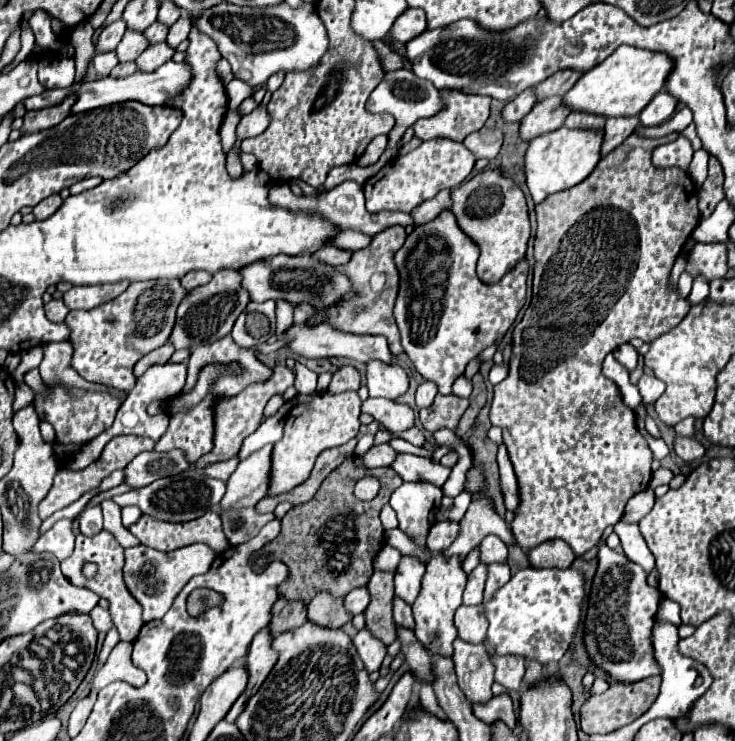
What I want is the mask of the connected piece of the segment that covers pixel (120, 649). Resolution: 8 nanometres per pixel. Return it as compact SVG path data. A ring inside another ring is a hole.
M119 642L107 662L99 668L99 672L95 674L93 682L91 682L91 692L99 692L103 686L115 682L115 680L125 680L131 686L143 686L145 684L145 672L139 670L137 666L133 666L131 662L131 644Z

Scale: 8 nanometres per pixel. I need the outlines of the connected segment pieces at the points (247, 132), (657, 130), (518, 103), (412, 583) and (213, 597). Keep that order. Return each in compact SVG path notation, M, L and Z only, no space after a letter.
M259 106L251 114L241 118L241 122L237 126L237 138L245 140L245 138L251 138L251 136L257 136L257 134L261 134L267 128L267 124L269 124L267 110Z
M685 106L675 113L671 119L656 127L639 126L635 128L635 134L646 138L658 138L673 132L682 132L693 121L693 113Z
M527 88L525 92L521 92L517 98L513 98L511 102L507 102L507 104L503 106L501 116L503 116L503 120L505 120L507 124L521 122L521 120L529 114L529 110L533 108L535 102L537 102L537 100L535 100L533 88Z
M403 554L395 572L395 594L399 594L399 598L403 598L407 604L413 604L419 594L423 574L425 564L421 562L421 558Z
M198 588L187 598L187 611L190 616L199 616L205 608L217 606L223 602L223 596L215 590Z

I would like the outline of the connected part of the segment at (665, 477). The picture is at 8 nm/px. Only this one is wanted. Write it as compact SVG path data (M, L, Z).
M660 468L652 473L649 487L655 489L660 485L669 484L672 478L672 472L666 468Z

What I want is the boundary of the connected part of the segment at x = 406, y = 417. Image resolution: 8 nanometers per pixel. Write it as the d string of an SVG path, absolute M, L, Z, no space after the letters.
M367 398L361 406L361 412L371 414L377 422L381 422L393 434L401 434L413 428L413 420L415 420L415 414L409 406L397 404L387 398Z

